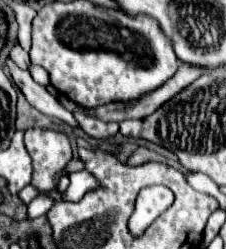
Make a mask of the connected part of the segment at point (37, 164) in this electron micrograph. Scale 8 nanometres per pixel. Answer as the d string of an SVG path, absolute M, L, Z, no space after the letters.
M55 128L25 130L25 148L33 160L33 180L39 192L57 188L57 178L67 172L67 162L73 158L69 138Z

